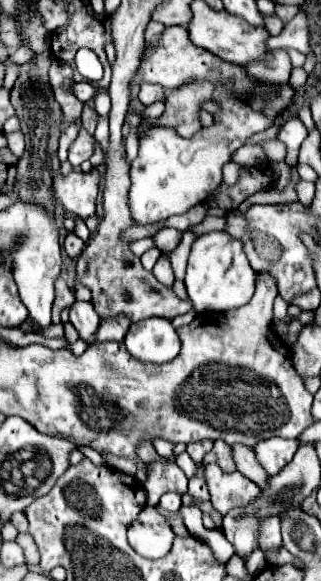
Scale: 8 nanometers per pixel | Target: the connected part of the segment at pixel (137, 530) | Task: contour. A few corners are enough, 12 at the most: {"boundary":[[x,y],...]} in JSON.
{"boundary":[[145,507],[129,527],[129,545],[147,559],[171,551],[169,521]]}

